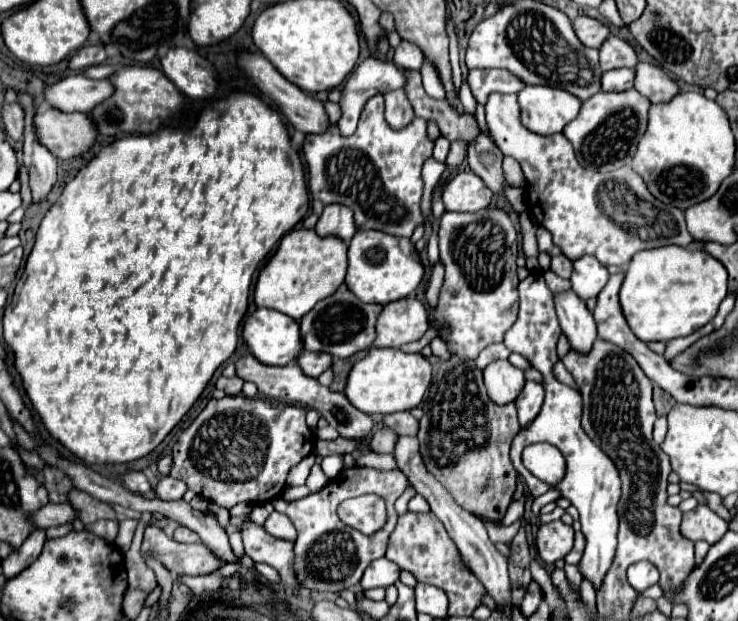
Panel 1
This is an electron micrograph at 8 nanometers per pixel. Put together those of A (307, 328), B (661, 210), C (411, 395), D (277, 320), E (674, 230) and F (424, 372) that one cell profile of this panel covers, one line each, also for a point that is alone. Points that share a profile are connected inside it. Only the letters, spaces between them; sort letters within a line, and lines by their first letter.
A
B E
C F
D

